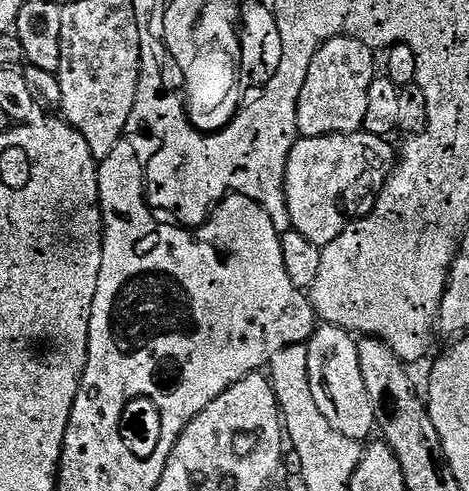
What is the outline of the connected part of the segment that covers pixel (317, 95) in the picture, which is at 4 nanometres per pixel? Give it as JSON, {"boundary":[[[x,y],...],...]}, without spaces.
{"boundary":[[[335,37],[324,44],[308,65],[297,103],[300,137],[325,137],[335,133],[358,133],[368,117],[368,96],[376,77],[377,54],[353,37]]]}

